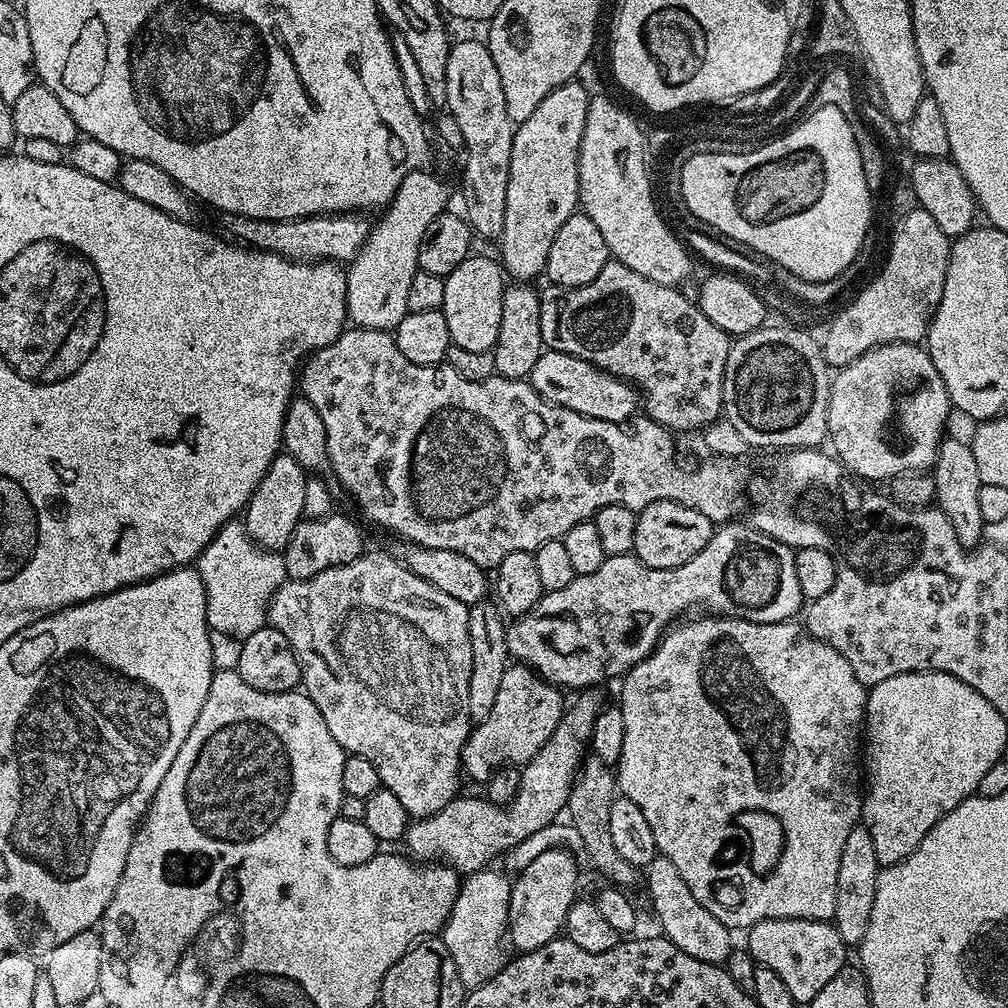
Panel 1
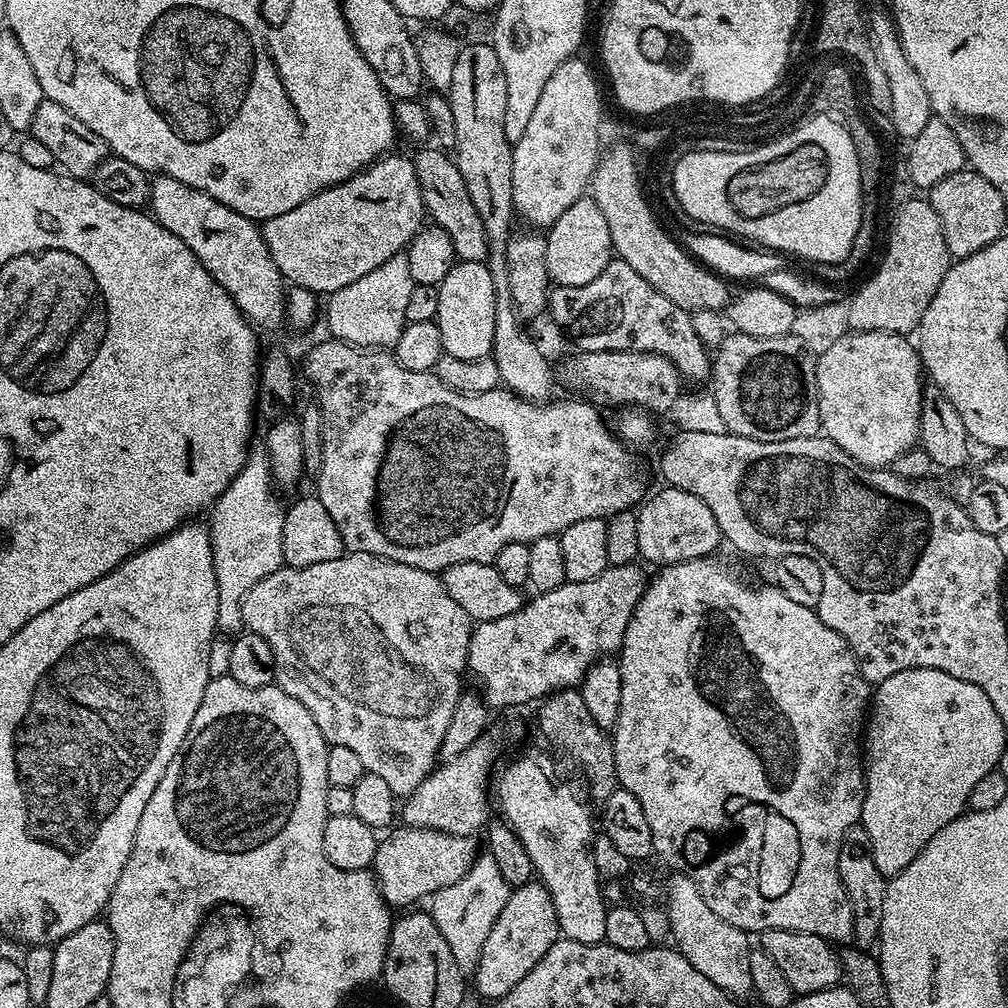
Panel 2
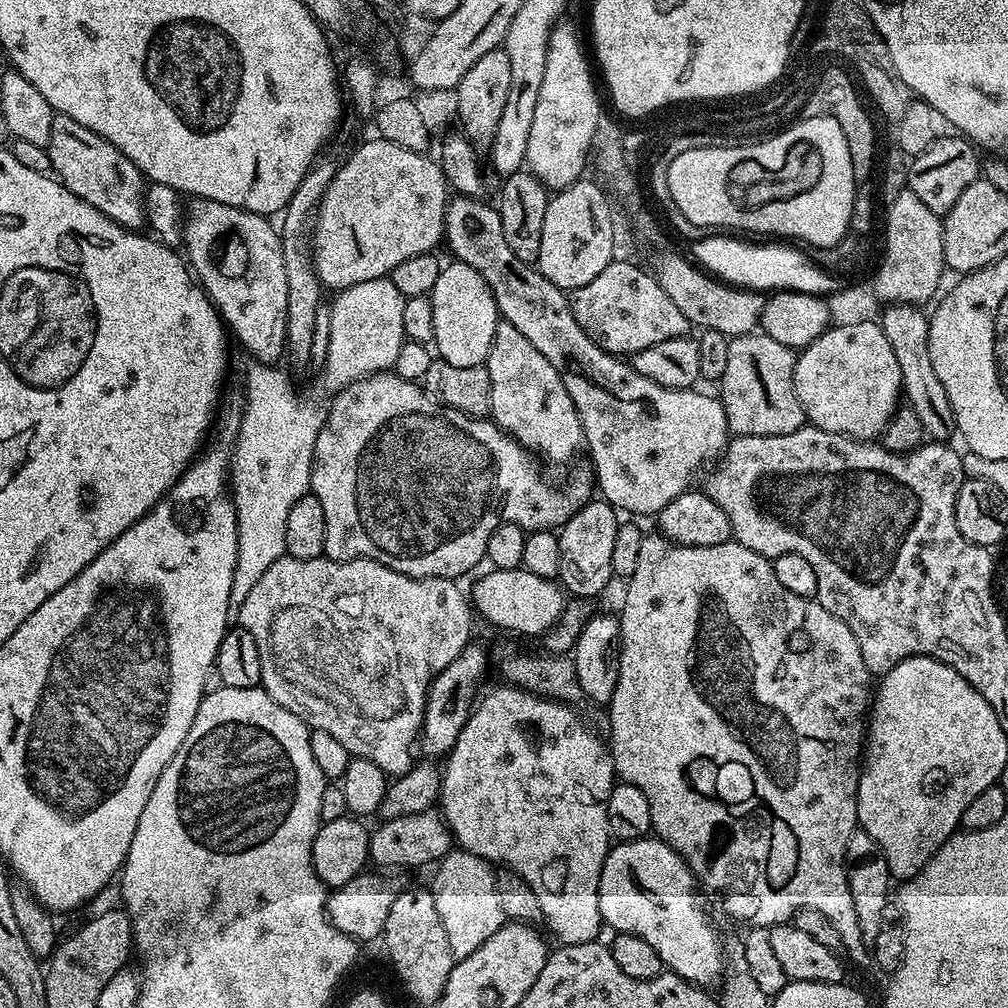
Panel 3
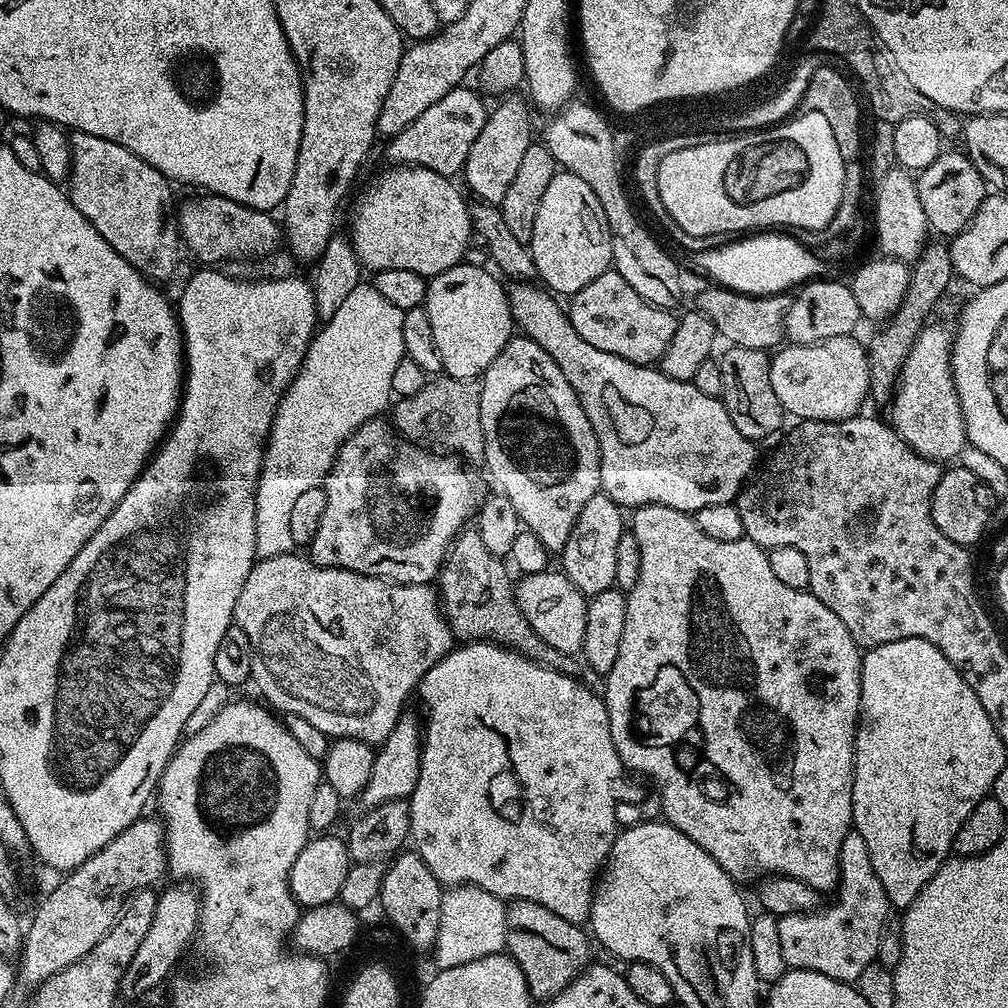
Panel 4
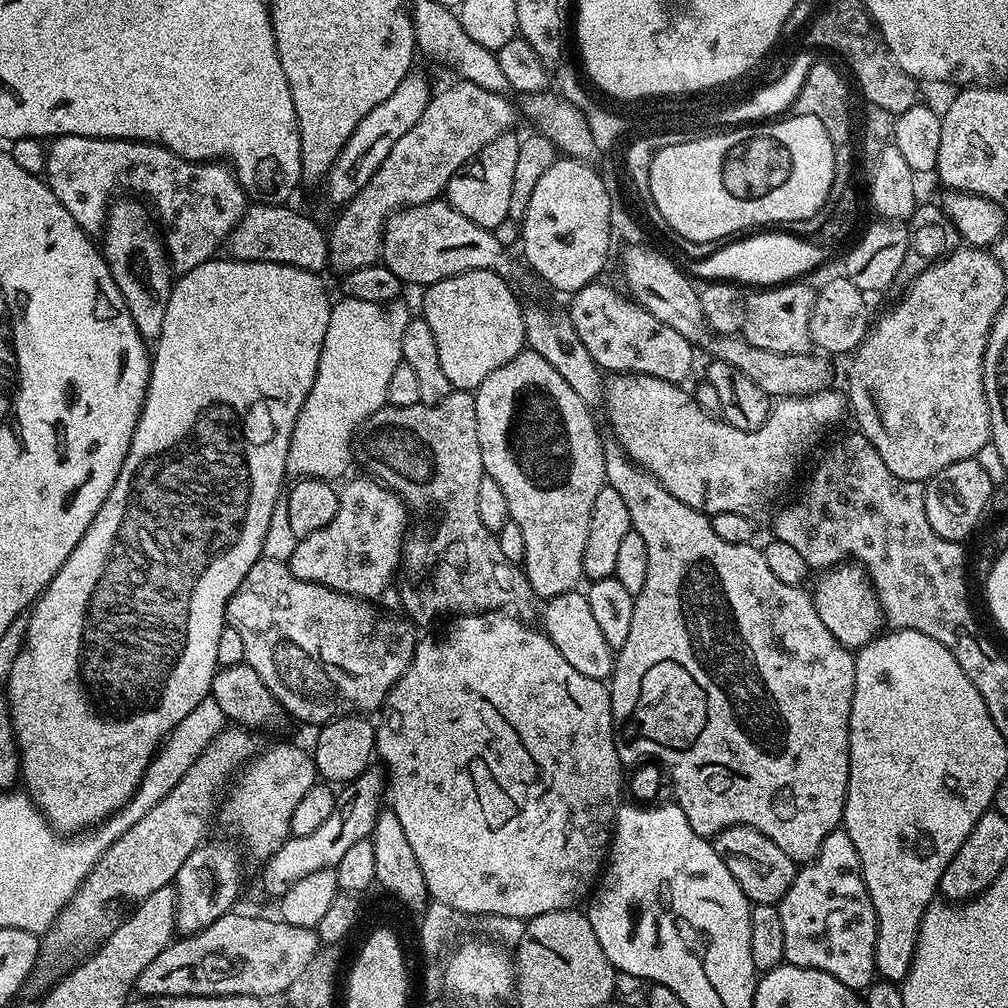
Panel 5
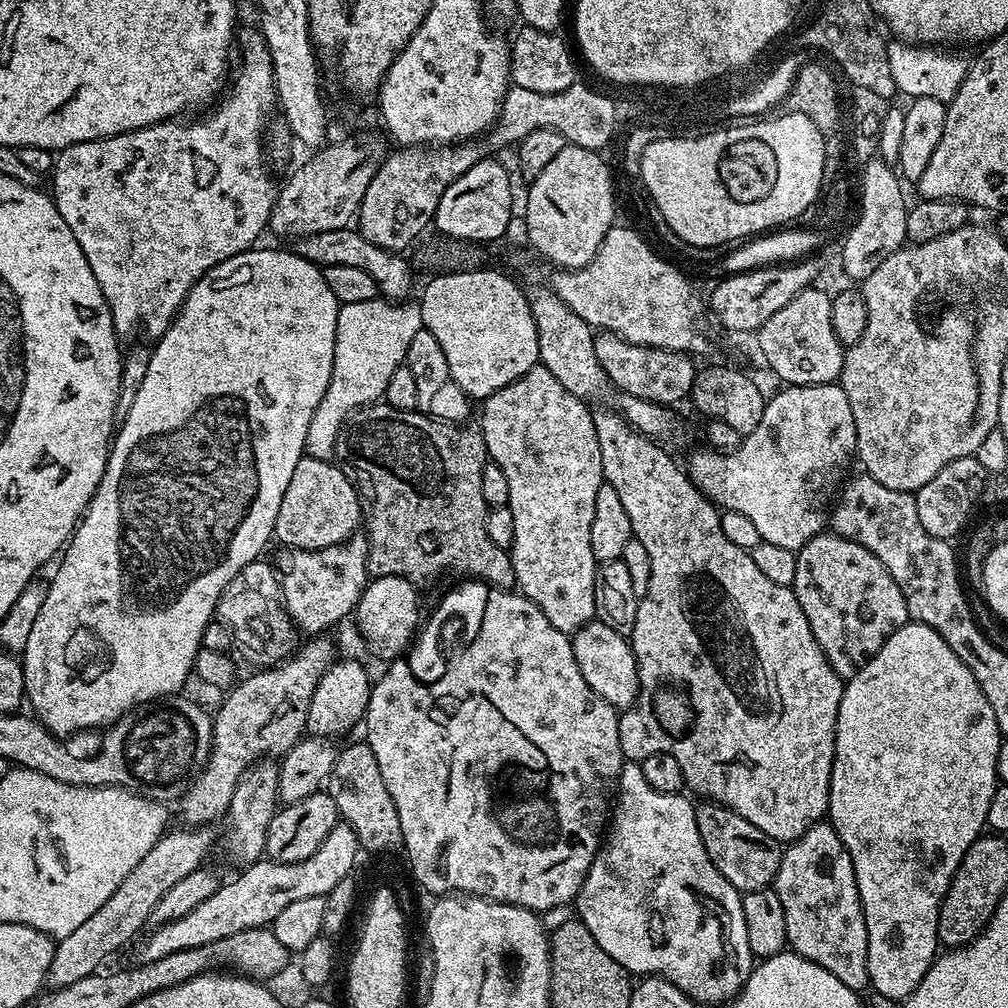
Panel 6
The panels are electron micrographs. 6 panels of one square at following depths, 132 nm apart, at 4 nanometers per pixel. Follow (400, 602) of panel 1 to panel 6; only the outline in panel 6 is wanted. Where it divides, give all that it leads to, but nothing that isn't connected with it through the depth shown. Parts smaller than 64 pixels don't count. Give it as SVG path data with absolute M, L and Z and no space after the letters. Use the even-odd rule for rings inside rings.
M259 559L245 566L239 574L230 581L226 590L220 595L216 607L215 619L220 620L232 633L237 641L244 640L248 649L244 656L252 666L276 666L281 661L293 655L297 647L295 636L297 629L292 623L292 617L284 608L284 601L280 594L280 581L275 567L264 564Z

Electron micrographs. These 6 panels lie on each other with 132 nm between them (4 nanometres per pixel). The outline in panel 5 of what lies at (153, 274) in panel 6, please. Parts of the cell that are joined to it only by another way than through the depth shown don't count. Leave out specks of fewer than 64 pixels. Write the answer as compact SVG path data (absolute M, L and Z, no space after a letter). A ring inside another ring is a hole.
M57 136L46 151L48 161L44 170L48 189L70 210L70 218L89 234L103 229L110 201L117 195L116 187L128 176L129 186L141 192L136 194L147 201L157 217L160 215L168 223L168 236L166 232L163 242L173 269L180 274L202 266L202 262L219 253L216 252L219 248L221 251L246 207L244 187L237 182L236 173L227 163L187 160L147 140Z

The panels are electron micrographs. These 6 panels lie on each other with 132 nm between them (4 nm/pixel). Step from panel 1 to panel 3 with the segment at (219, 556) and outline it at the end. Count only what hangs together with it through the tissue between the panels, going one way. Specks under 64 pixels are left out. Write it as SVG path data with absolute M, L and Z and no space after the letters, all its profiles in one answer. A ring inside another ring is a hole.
M253 363L248 372L248 394L242 406L240 430L230 457L230 495L236 511L238 526L238 558L234 566L234 584L230 586L229 617L239 617L246 594L258 583L258 578L274 566L285 555L286 517L289 516L294 502L309 495L312 486L312 459L318 434L324 425L325 409L308 408L304 400L296 397L292 380L283 372L283 367Z

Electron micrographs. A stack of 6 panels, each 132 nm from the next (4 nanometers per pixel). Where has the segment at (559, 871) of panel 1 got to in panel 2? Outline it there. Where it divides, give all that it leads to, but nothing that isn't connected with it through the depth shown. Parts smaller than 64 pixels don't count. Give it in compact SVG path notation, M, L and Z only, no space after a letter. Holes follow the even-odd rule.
M533 882L511 889L506 906L502 906L502 914L498 914L498 922L494 922L494 930L490 930L476 963L477 994L484 996L485 1001L501 1000L518 986L518 982L522 982L522 978L526 978L526 974L530 974L530 970L534 970L534 966L538 966L538 962L542 962L542 954L550 950L559 936L554 902L543 883Z

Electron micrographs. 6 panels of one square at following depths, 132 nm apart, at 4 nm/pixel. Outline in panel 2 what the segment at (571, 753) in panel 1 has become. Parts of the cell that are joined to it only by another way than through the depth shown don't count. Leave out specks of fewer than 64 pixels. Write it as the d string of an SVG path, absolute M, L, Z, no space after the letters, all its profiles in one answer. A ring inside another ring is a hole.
M393 827L387 833L389 836L377 843L376 857L372 859L371 866L382 898L393 910L411 909L419 905L416 903L423 896L424 899L430 898L438 890L458 882L480 852L474 836L451 836L436 828L399 827Z

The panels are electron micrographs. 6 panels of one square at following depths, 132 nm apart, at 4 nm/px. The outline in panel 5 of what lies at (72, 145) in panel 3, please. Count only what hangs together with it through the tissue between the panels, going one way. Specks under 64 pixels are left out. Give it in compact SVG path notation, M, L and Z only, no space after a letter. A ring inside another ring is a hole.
M139 199L119 200L109 207L108 219L104 222L102 251L138 334L145 342L155 342L162 334L162 322L166 318L166 306L174 283L174 269L161 233L156 233L152 225L149 209Z

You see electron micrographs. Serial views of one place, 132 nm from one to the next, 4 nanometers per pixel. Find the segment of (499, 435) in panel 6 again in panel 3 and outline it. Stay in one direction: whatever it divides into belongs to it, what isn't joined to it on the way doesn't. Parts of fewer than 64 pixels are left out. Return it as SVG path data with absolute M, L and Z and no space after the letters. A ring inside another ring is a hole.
M500 320L494 330L492 345L488 351L486 367L490 374L492 383L492 407L490 409L491 419L496 421L496 425L503 432L513 436L523 448L531 450L533 453L545 456L552 464L568 464L576 456L576 451L581 451L584 444L584 431L578 418L578 410L574 410L574 402L570 402L570 394L566 394L566 386L562 386L562 378L534 346L530 346L530 341L510 322Z

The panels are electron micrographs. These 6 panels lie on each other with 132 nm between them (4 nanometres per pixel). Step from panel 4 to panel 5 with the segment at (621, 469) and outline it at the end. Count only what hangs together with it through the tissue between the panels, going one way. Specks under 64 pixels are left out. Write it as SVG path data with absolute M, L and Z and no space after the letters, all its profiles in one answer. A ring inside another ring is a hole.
M612 374L607 377L603 387L604 399L602 408L608 411L608 424L612 427L611 435L622 446L622 450L633 464L637 464L640 468L645 468L650 474L654 474L654 478L658 478L658 482L666 490L670 490L670 494L674 494L674 498L678 498L678 502L686 502L686 506L690 506L694 510L703 512L709 517L714 514L742 514L759 518L772 503L780 496L780 491L791 482L796 476L796 471L800 468L800 463L804 460L804 452L808 452L820 439L824 436L827 428L832 428L844 416L846 412L846 396L843 391L832 392L833 390L825 390L823 392L811 392L808 396L785 396L777 399L772 405L772 413L766 418L766 422L762 422L762 426L758 426L754 430L742 430L728 423L723 418L717 418L706 414L706 410L702 410L698 406L695 395L691 391L683 392L685 389L678 384L671 384L662 378L650 378L649 376L634 376L631 374Z

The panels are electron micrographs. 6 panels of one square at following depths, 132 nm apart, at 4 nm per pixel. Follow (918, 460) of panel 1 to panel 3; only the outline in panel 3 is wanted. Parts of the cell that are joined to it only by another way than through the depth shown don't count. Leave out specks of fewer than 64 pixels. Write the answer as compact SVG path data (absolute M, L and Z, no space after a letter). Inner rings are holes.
M875 319L850 326L829 326L797 355L793 380L798 402L802 402L802 410L811 427L865 442L875 441L883 433L902 400L902 370L898 370L890 341Z

